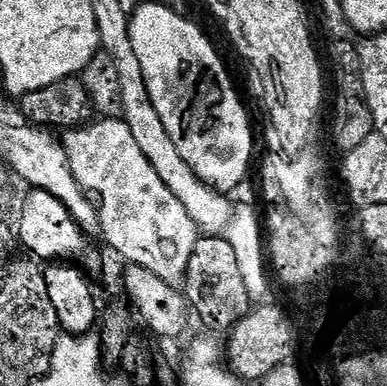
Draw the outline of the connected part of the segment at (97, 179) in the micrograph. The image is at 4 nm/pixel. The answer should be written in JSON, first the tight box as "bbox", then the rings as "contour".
{"bbox":[62,119,202,282],"contour":[[[96,119],[83,127],[67,130],[63,134],[62,144],[70,171],[74,171],[74,179],[98,206],[98,229],[104,232],[109,247],[118,256],[125,257],[128,265],[146,267],[146,271],[158,275],[158,279],[183,282],[190,255],[194,255],[194,247],[202,231],[194,223],[190,211],[182,207],[174,191],[170,191],[170,187],[162,181],[162,175],[158,175],[150,159],[142,155],[142,147],[138,147],[133,132],[123,119]]]}

